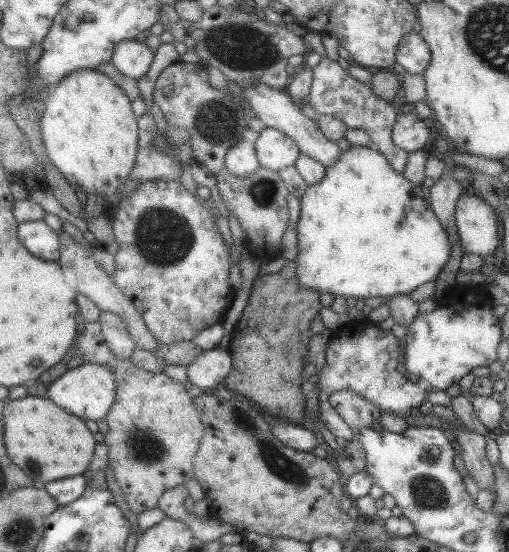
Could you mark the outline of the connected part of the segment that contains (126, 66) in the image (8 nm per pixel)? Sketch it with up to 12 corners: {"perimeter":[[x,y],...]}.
{"perimeter":[[135,39],[115,47],[110,62],[138,81],[149,72],[155,52]]}

